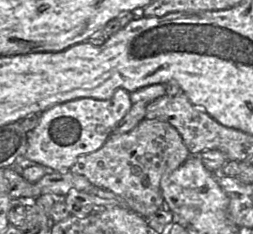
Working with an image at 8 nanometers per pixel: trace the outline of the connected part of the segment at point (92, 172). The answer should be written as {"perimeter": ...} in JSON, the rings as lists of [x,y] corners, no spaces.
{"perimeter":[[[143,119],[136,127],[123,134],[111,134],[105,144],[98,150],[80,156],[70,171],[84,176],[94,186],[106,189],[125,200],[128,209],[148,218],[164,205],[161,191],[161,179],[179,166],[190,156],[180,133],[170,123],[155,119]]]}

